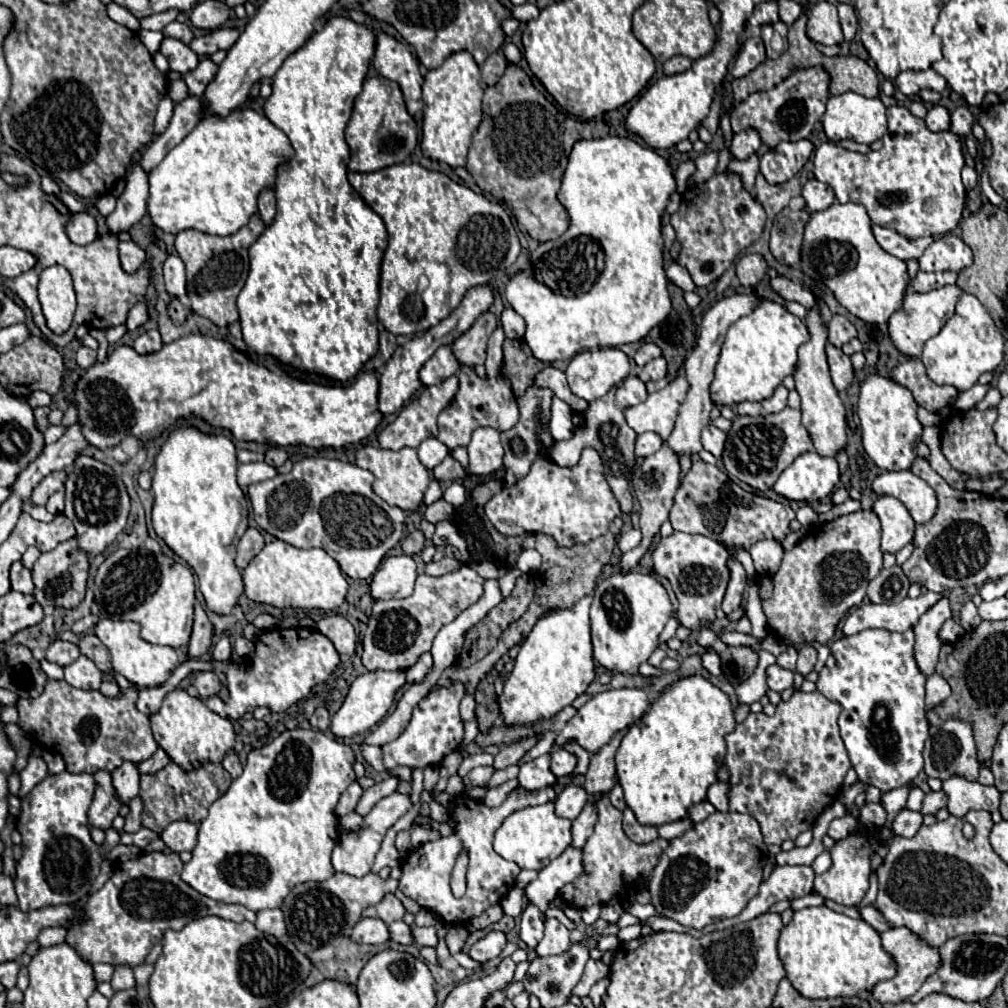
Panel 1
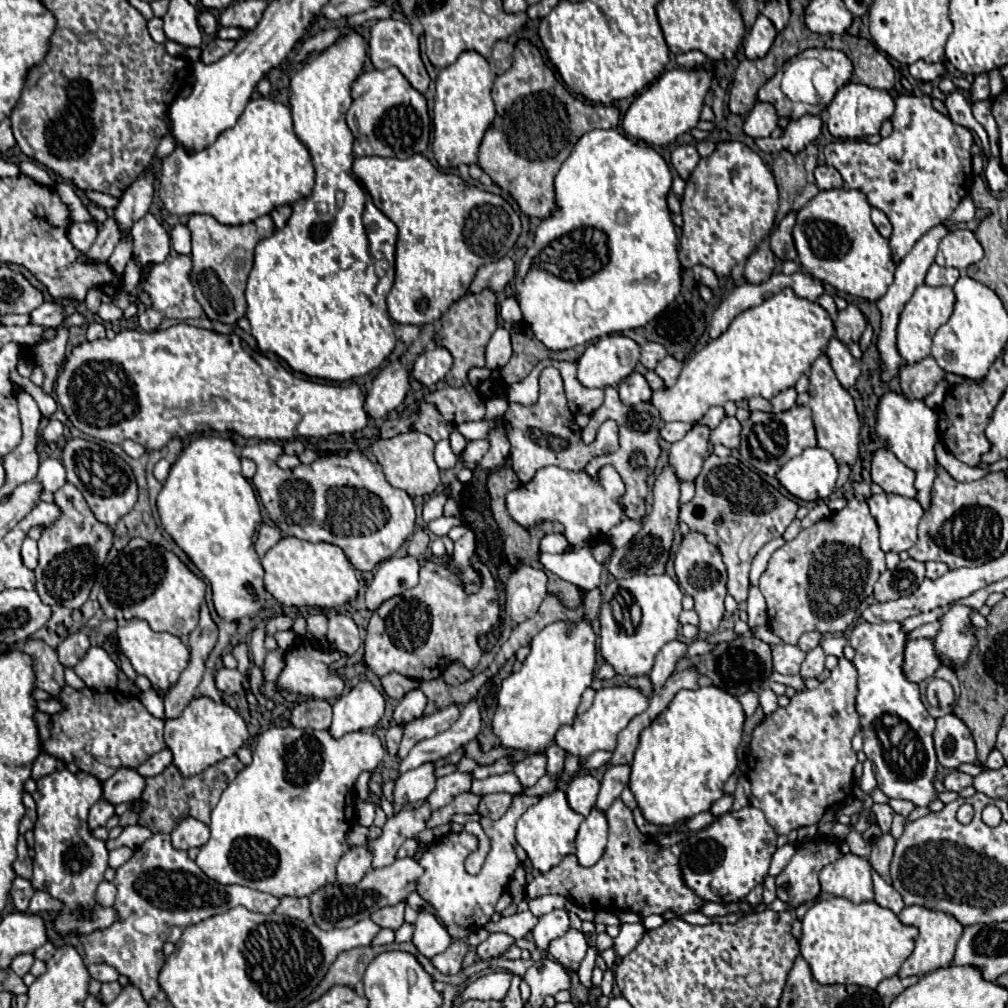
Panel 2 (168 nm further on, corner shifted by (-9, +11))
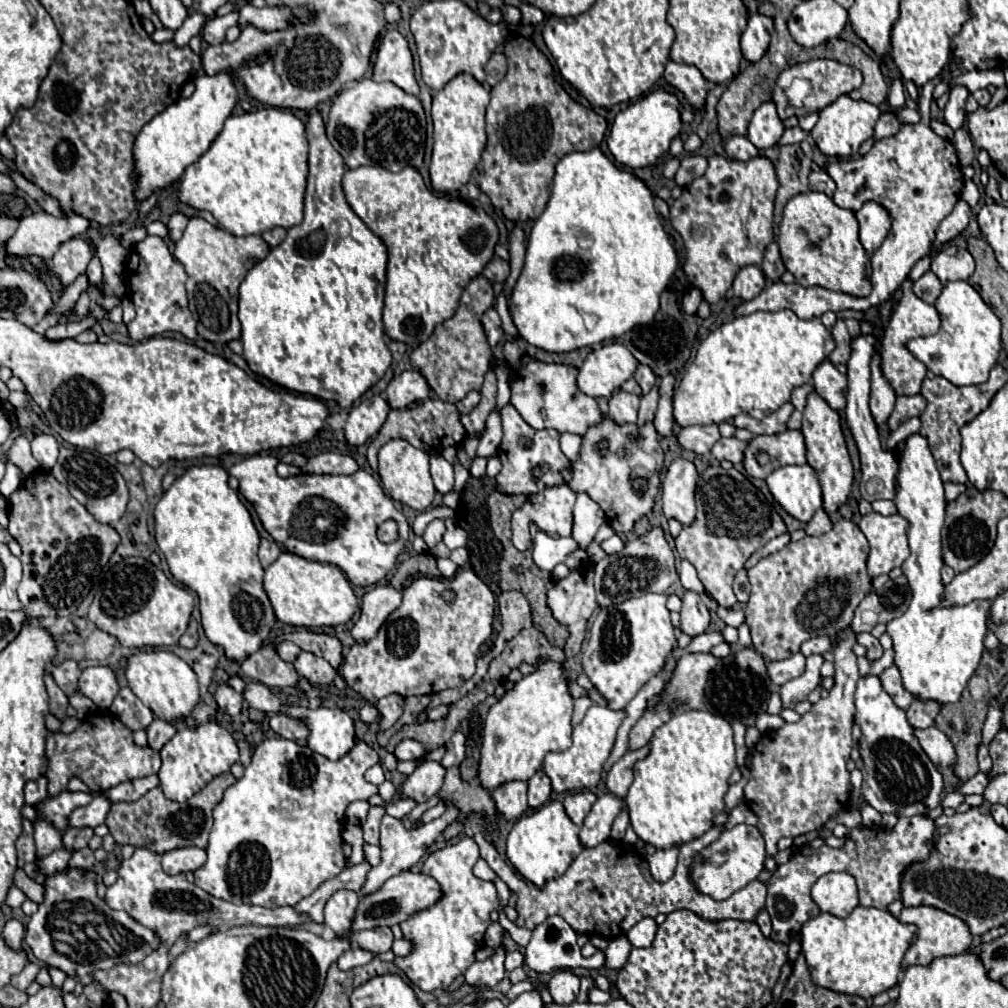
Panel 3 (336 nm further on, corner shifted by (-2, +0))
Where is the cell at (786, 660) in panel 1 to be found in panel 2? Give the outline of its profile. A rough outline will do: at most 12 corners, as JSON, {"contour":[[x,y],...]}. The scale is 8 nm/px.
{"contour":[[808,632],[800,638],[798,646],[804,652],[820,644],[820,632]]}

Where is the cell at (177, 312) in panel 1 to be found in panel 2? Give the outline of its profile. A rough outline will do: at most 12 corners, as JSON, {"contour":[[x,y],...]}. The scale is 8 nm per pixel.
{"contour":[[168,254],[148,264],[141,288],[152,306],[144,330],[164,318],[199,318],[190,282],[190,256]]}

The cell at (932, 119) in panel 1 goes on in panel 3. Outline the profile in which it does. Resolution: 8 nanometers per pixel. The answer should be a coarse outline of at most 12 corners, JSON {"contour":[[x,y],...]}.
{"contour":[[953,87],[945,105],[945,123],[961,129],[965,123],[965,87]]}

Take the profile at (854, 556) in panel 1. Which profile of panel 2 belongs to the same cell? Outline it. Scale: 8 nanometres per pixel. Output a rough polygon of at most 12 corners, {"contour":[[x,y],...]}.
{"contour":[[864,500],[778,548],[758,580],[786,644],[844,632],[886,570]]}

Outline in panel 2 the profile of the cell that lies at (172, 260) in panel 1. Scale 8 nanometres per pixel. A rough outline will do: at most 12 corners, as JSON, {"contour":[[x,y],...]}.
{"contour":[[176,224],[170,238],[178,254],[190,254],[190,230]]}

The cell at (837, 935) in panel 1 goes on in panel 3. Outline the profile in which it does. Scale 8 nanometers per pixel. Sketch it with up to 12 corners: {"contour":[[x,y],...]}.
{"contour":[[859,905],[801,927],[815,985],[869,999],[897,985],[915,925]]}

